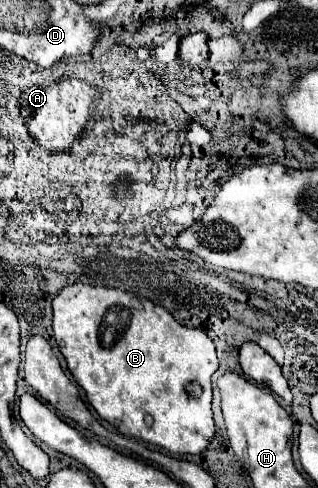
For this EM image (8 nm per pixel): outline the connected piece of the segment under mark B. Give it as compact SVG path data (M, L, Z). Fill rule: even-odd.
M84 282L62 288L52 300L52 310L52 328L58 348L68 362L68 370L84 388L90 406L100 418L116 426L124 436L156 444L172 454L198 454L210 444L216 430L210 410L210 378L218 368L218 358L214 342L204 330L182 326L164 306L154 304L148 298ZM146 414L154 420L144 420Z

